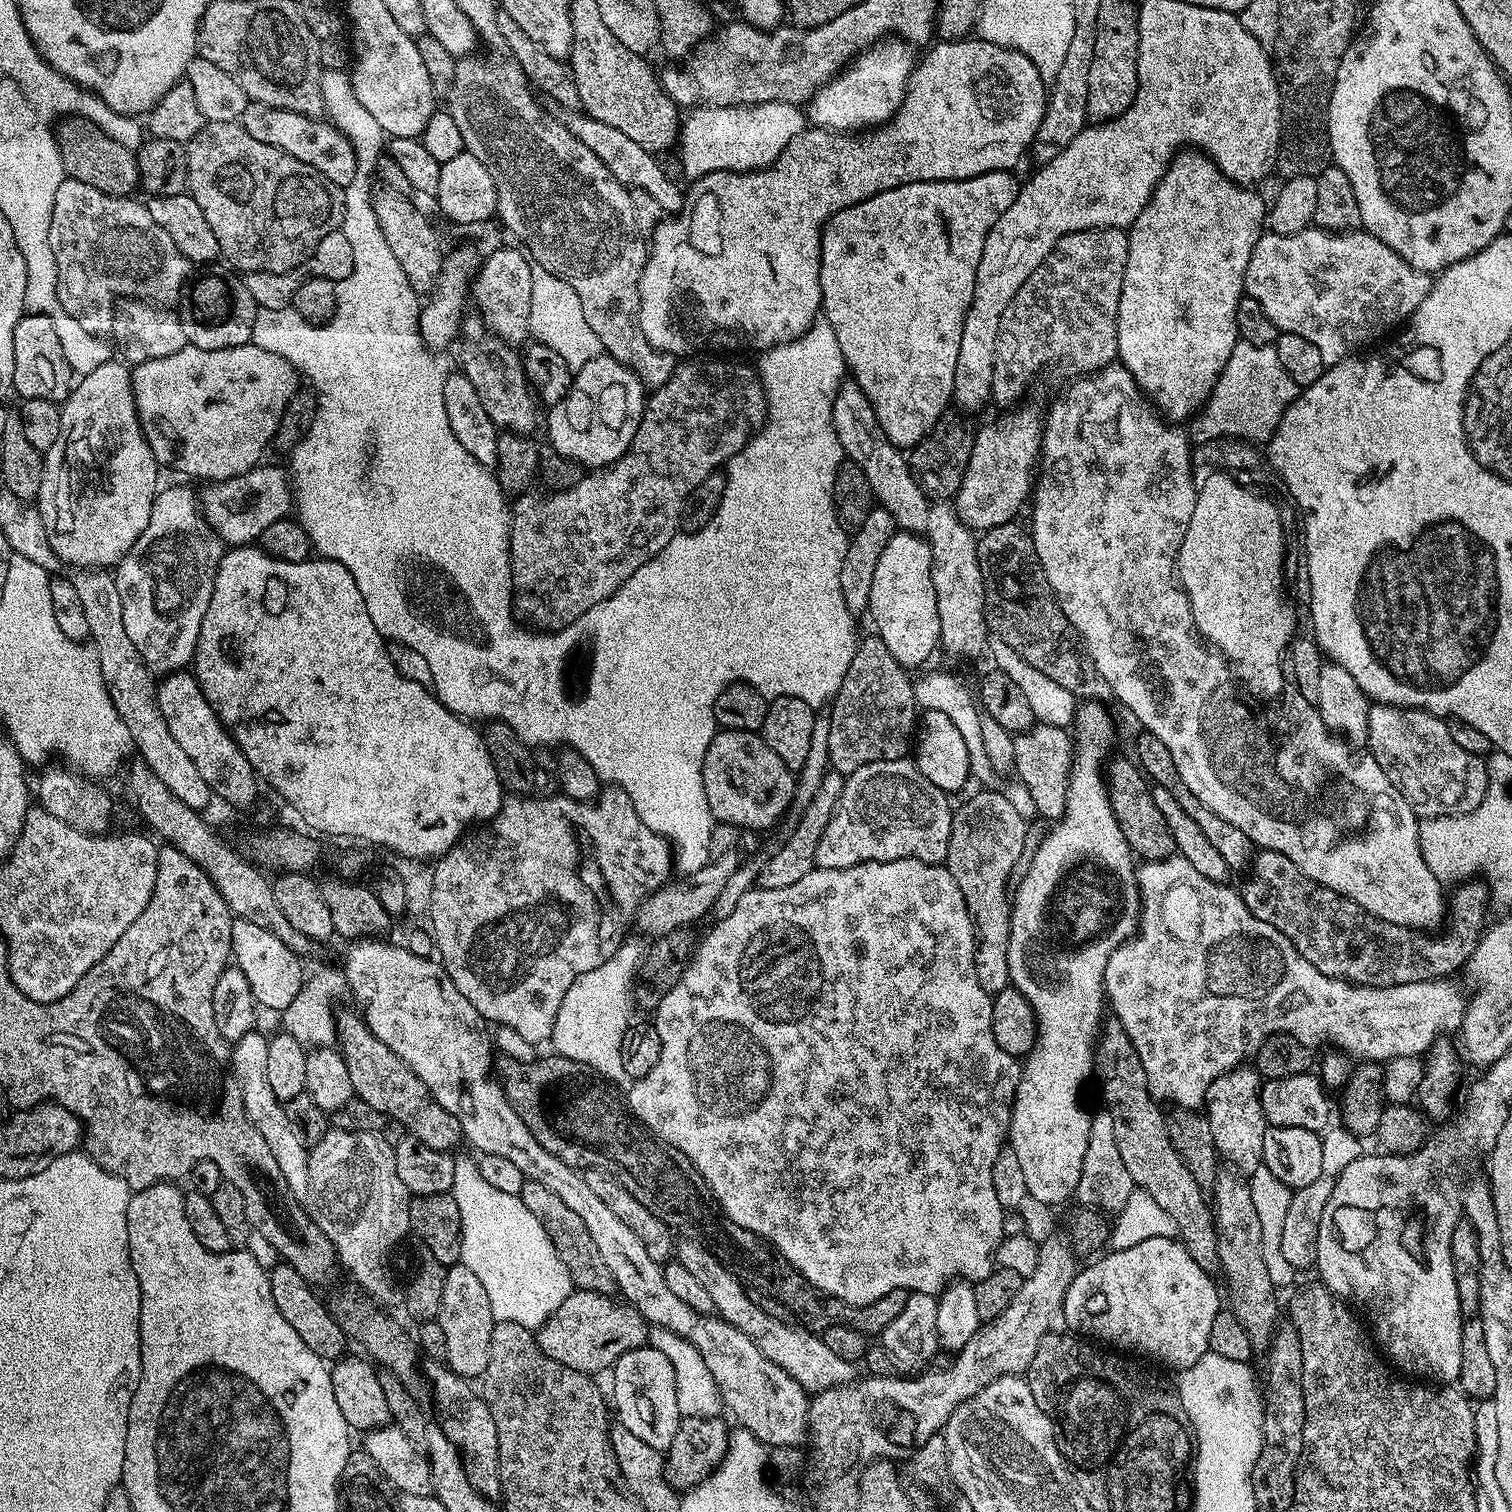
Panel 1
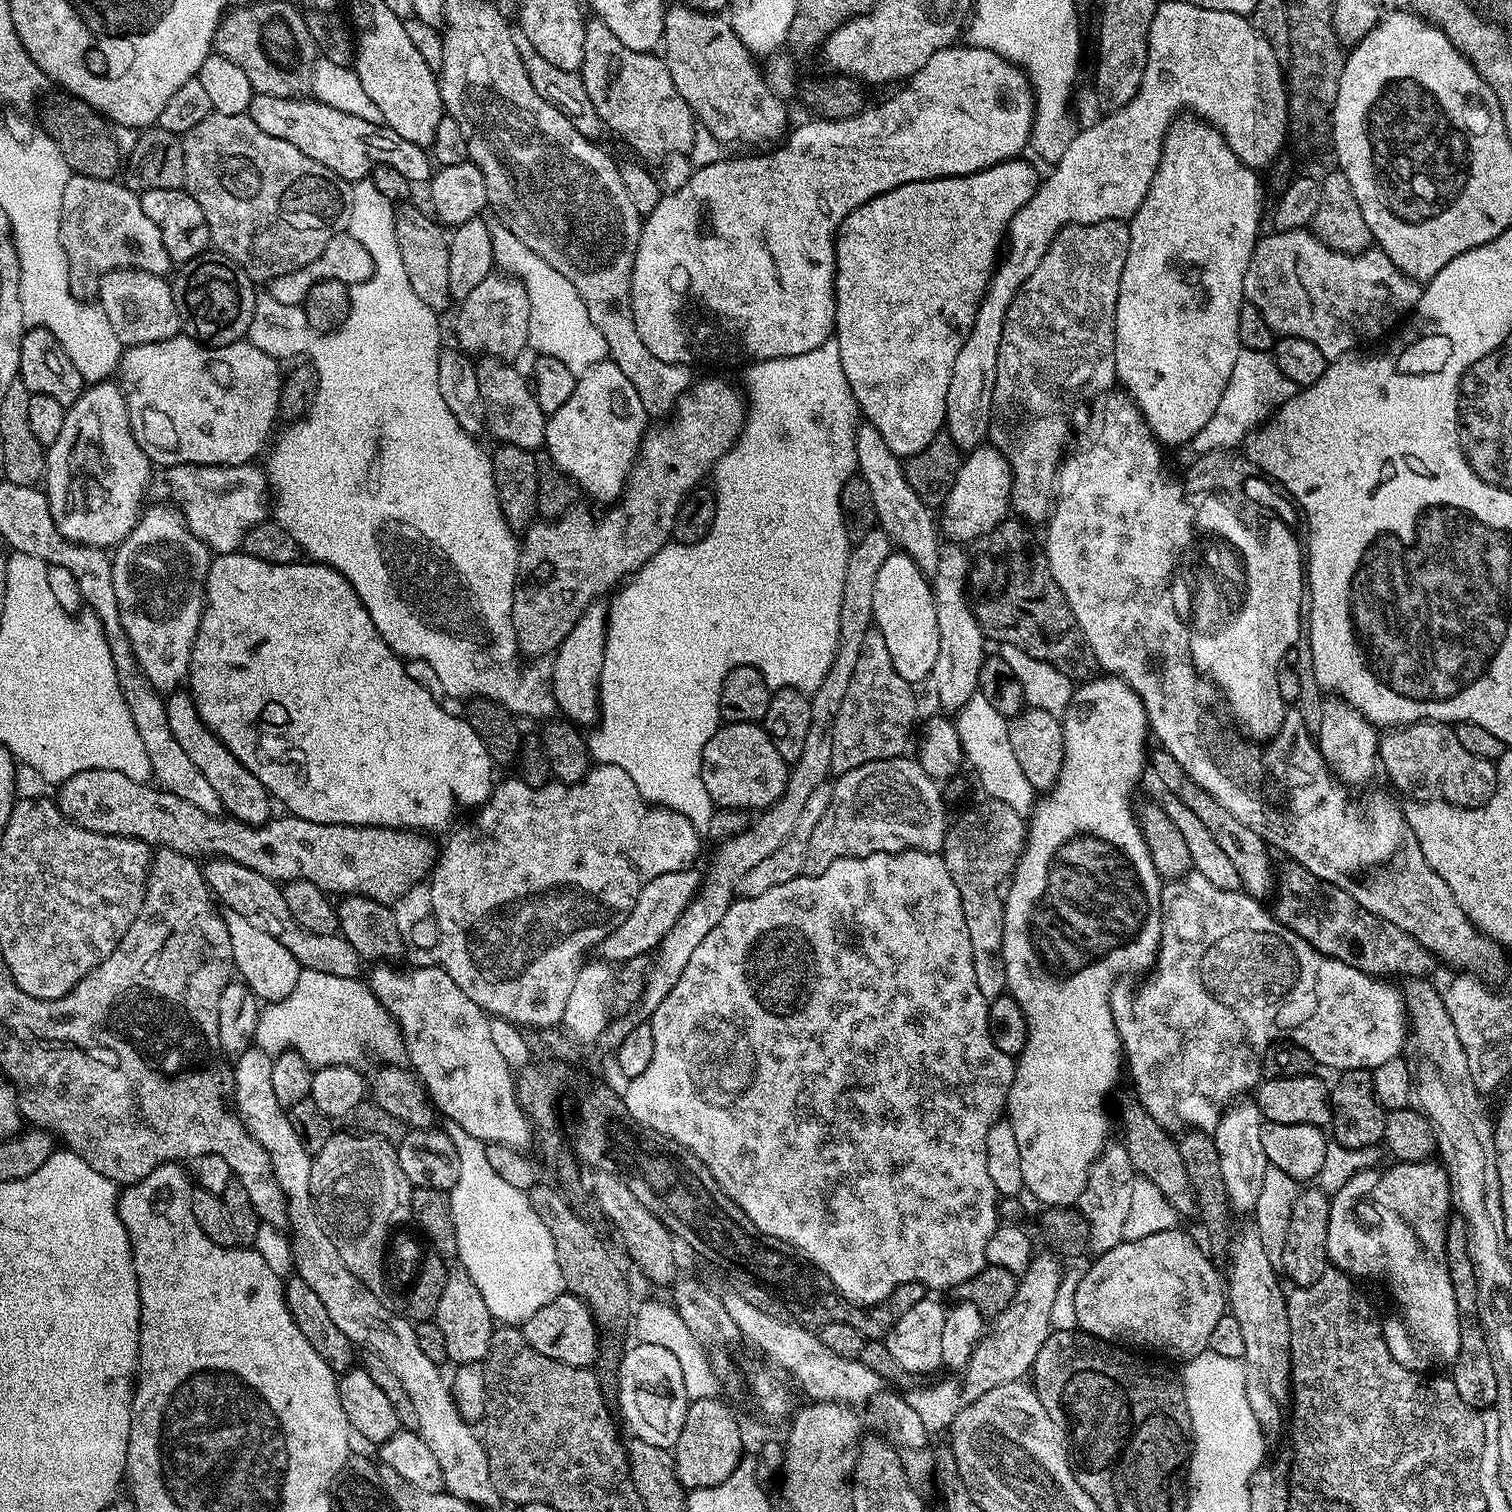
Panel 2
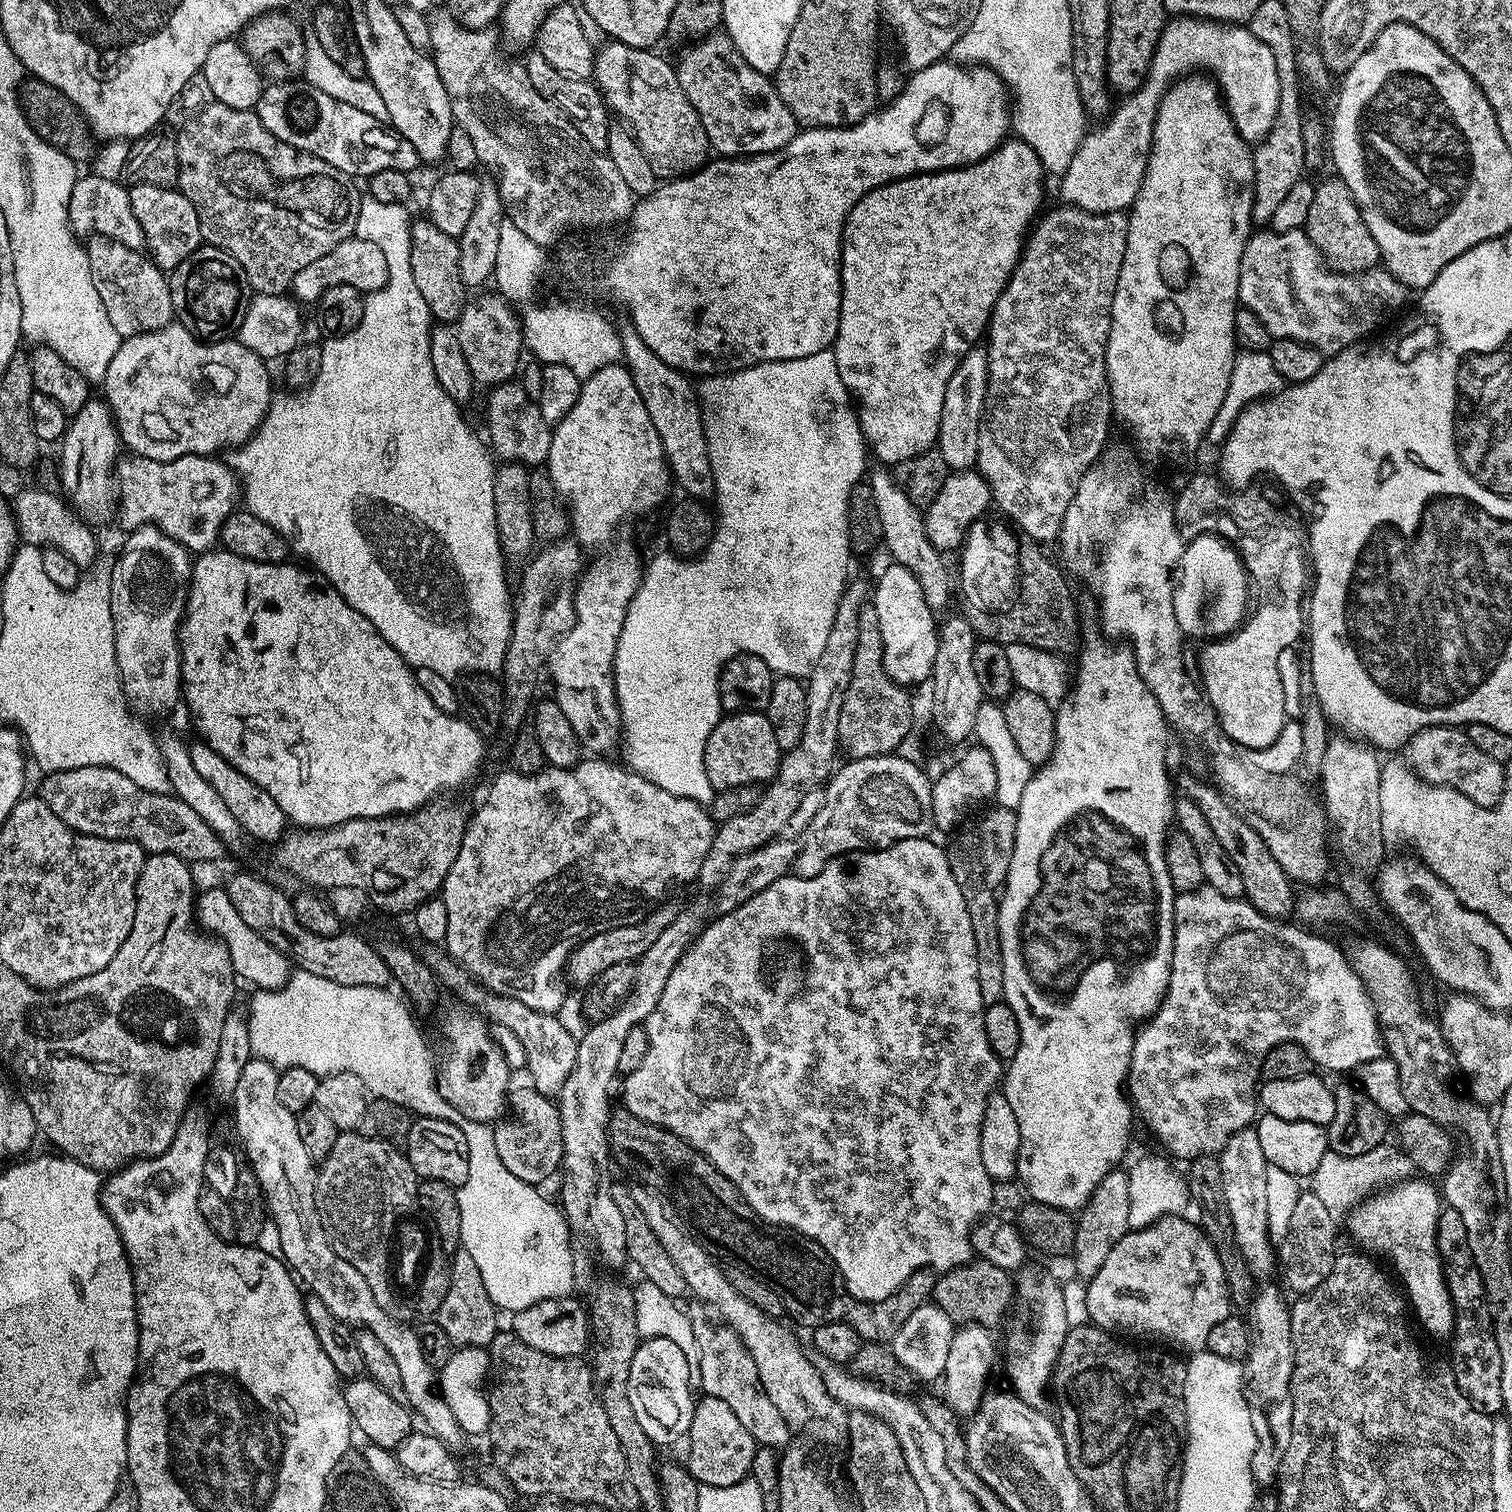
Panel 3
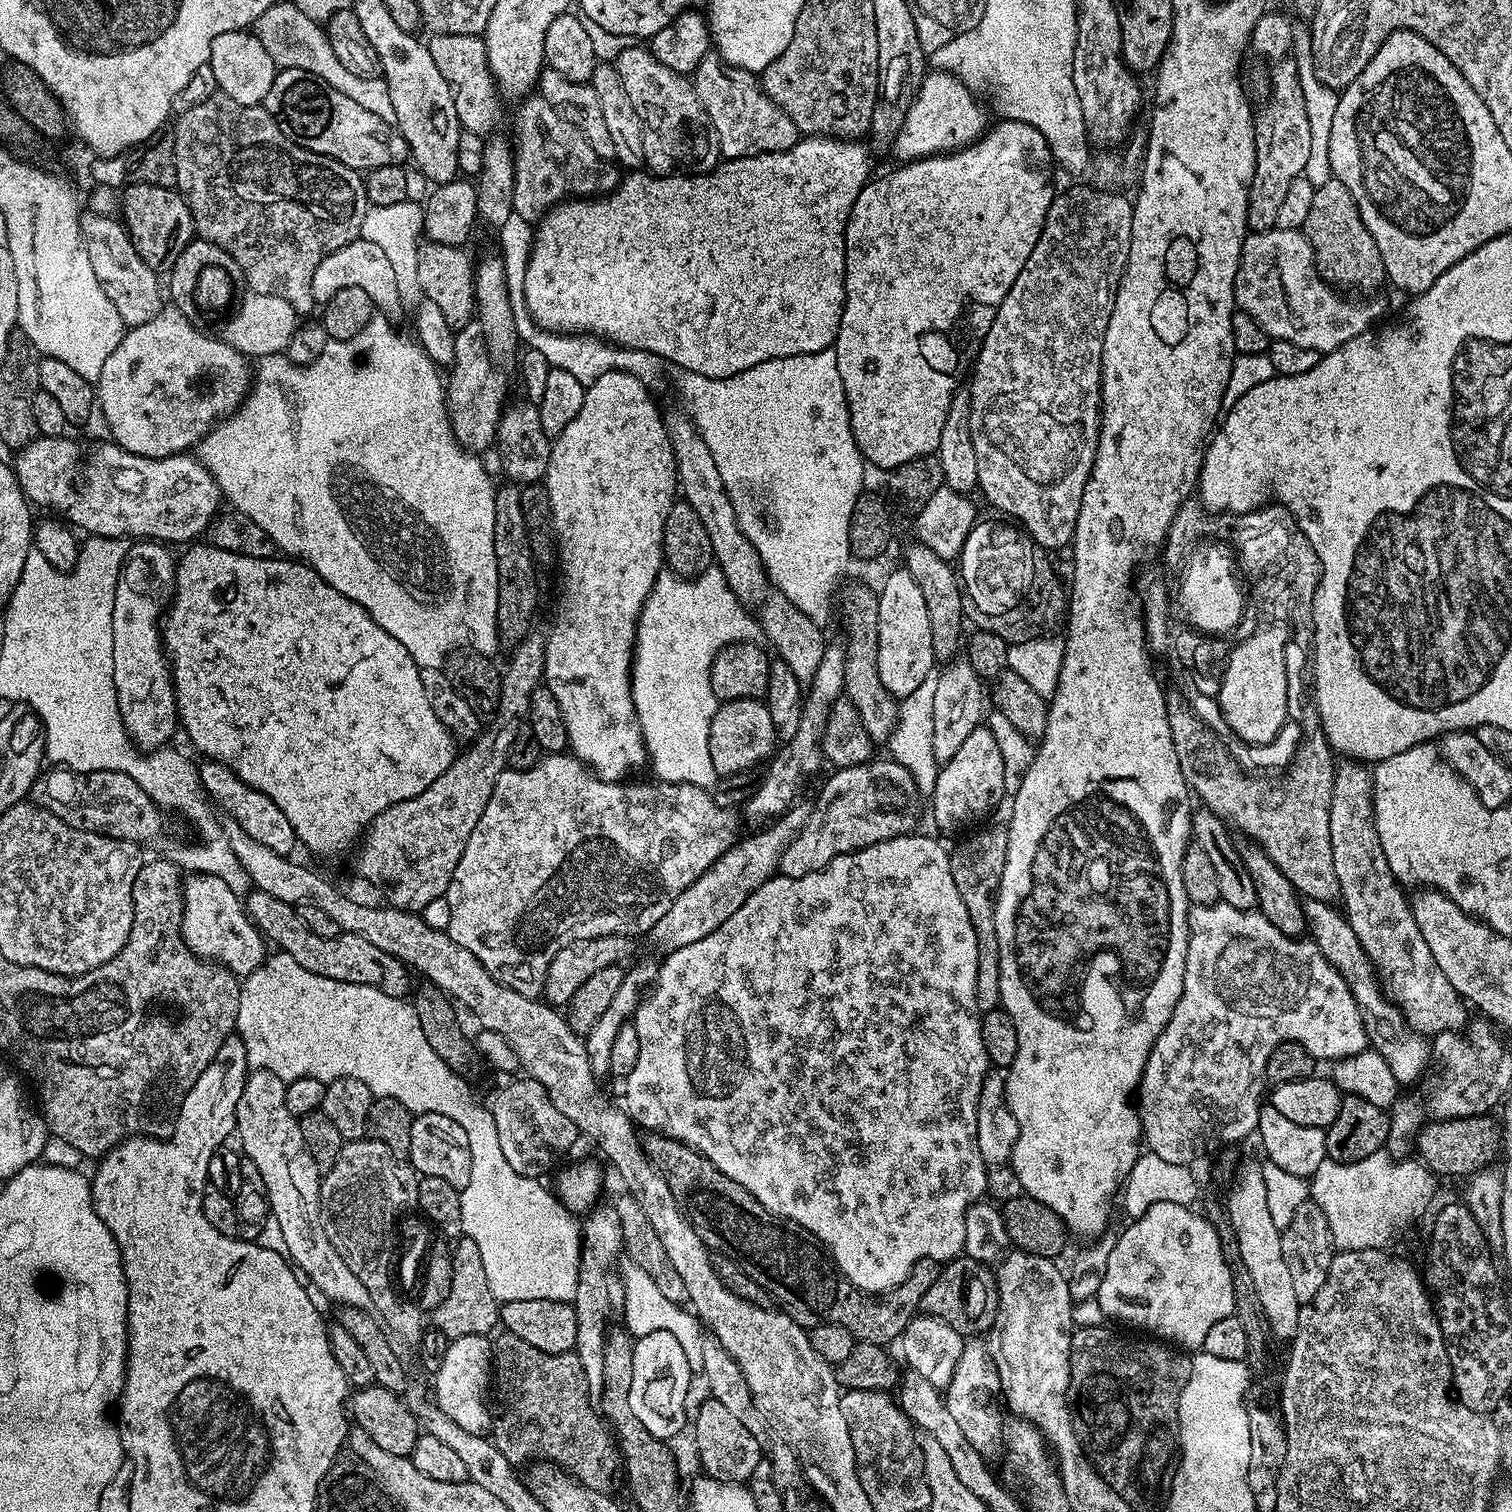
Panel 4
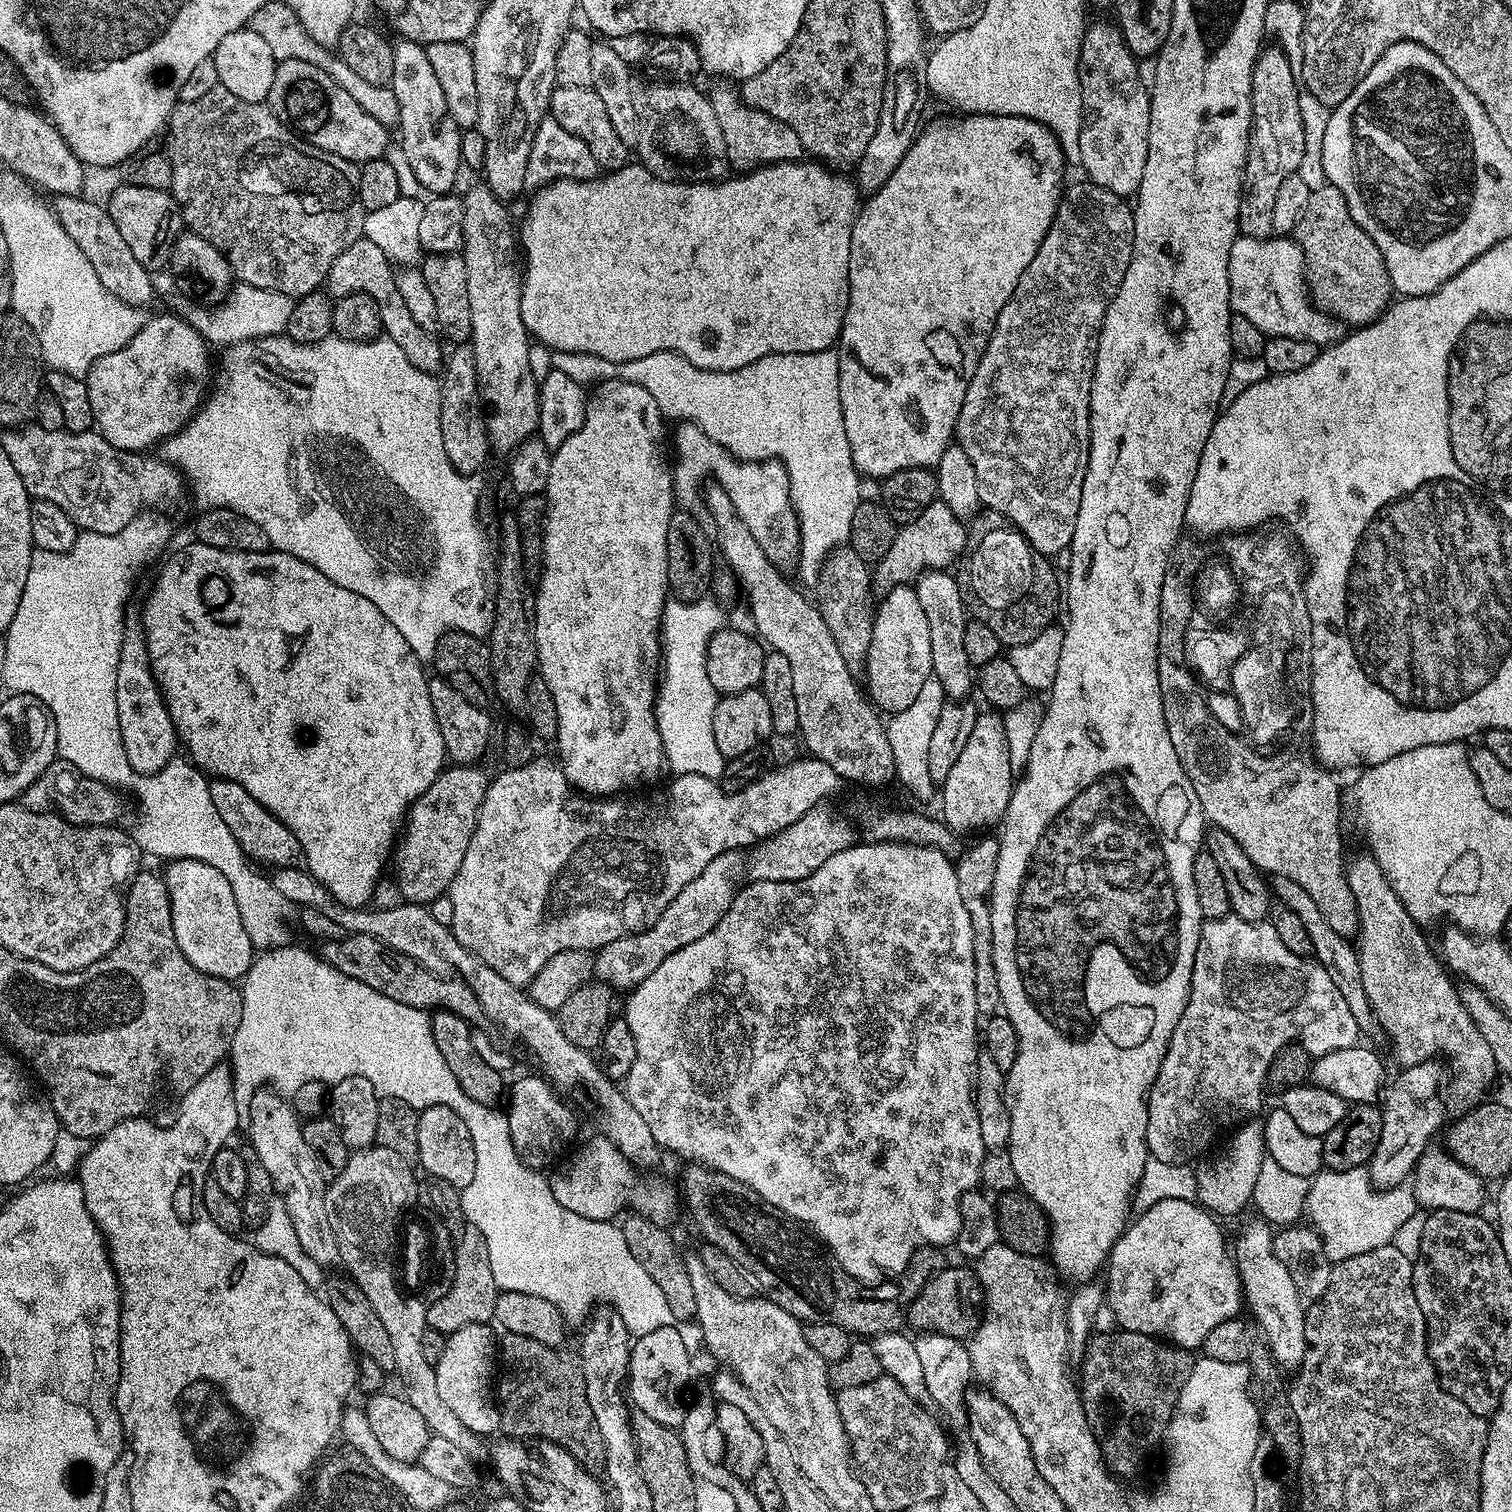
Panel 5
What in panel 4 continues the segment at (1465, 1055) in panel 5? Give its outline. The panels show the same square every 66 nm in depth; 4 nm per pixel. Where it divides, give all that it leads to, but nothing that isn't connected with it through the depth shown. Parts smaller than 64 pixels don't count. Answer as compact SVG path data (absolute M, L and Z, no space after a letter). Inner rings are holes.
M1344 762L1344 765L1341 763L1336 768L1329 814L1330 846L1334 854L1334 874L1338 874L1340 883L1342 911L1347 916L1354 934L1358 934L1358 942L1362 942L1362 948L1371 958L1372 967L1377 969L1382 977L1388 999L1403 1012L1409 1028L1425 1038L1434 1037L1440 1032L1463 1029L1470 1020L1464 1010L1465 1001L1460 999L1454 986L1450 986L1446 974L1442 974L1439 969L1438 962L1434 962L1434 954L1430 954L1430 946L1426 946L1426 938L1422 938L1422 930L1418 930L1418 922L1414 922L1412 917L1409 897L1406 892L1404 896L1403 890L1400 889L1401 881L1392 871L1382 850L1372 805L1372 773L1363 763Z

